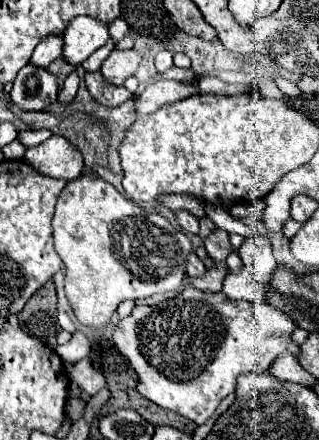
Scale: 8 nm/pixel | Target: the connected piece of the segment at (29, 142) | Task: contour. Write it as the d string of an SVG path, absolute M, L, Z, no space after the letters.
M39 129L39 131L23 131L19 133L19 141L23 141L27 147L35 147L39 143L43 143L45 139L49 139L53 133L49 129Z

